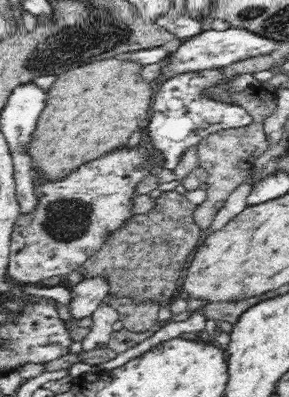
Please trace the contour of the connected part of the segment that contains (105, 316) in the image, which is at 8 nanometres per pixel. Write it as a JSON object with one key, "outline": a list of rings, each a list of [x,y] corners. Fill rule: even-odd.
{"outline":[[[101,304],[92,314],[92,326],[89,327],[88,334],[81,340],[81,352],[92,352],[97,347],[106,346],[110,340],[112,324],[119,319],[117,311],[111,306]]]}

